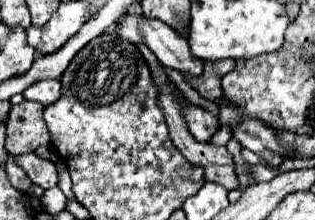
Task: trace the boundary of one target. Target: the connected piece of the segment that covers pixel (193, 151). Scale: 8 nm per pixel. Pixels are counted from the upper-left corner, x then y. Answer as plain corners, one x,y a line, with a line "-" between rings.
137,44
137,48
141,50
141,54
145,56
145,60
147,60
147,64
149,64
149,68
151,68
151,74
153,74
153,80
157,82
157,86
159,86
159,90
161,90
161,94
159,94
159,106
165,110
165,116
167,116
167,124
169,124
169,130
171,130
171,140
173,140
173,144
177,146
177,150
191,162
191,164
197,164
197,166
201,166
203,170
205,170
205,178
209,180
209,182
215,182
215,184
221,184
221,186
225,186
227,190
235,190
235,188
239,188
239,180
237,180
237,174
235,174
235,164
233,164
233,156
227,152
227,148
221,148
221,146
211,146
211,144
201,144
201,142
197,142
191,134
189,134
189,130
187,130
187,124
185,124
185,120
183,120
183,106
181,106
181,102
171,94
171,90
169,90
169,86
167,86
167,74
163,72
163,66
159,64
159,60
155,58
155,56
151,56
151,52
145,48
145,44

